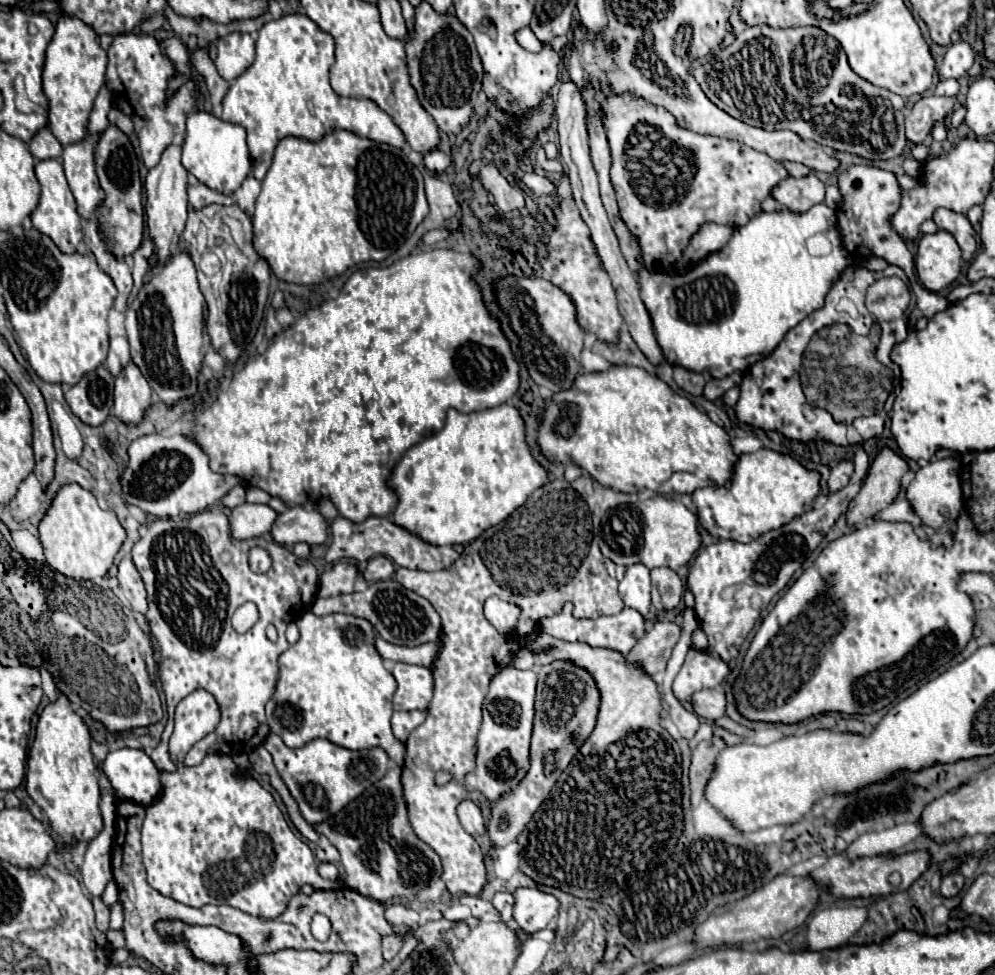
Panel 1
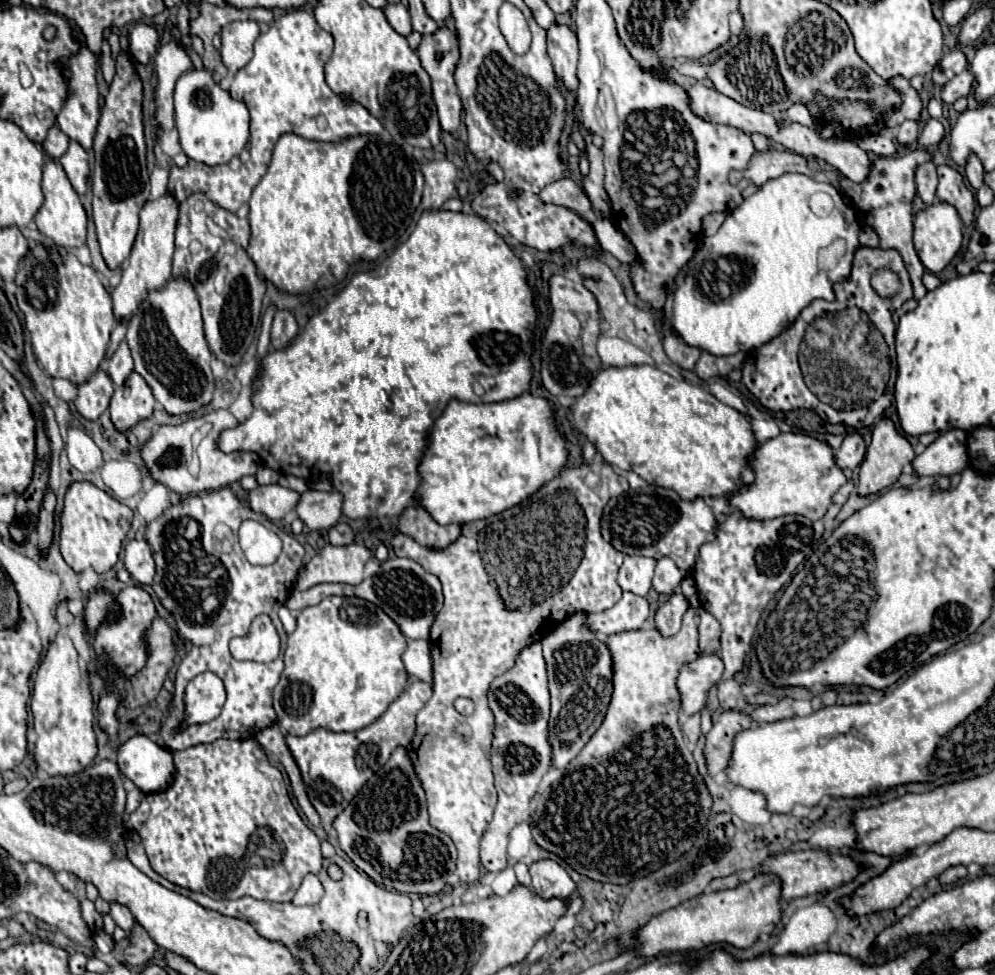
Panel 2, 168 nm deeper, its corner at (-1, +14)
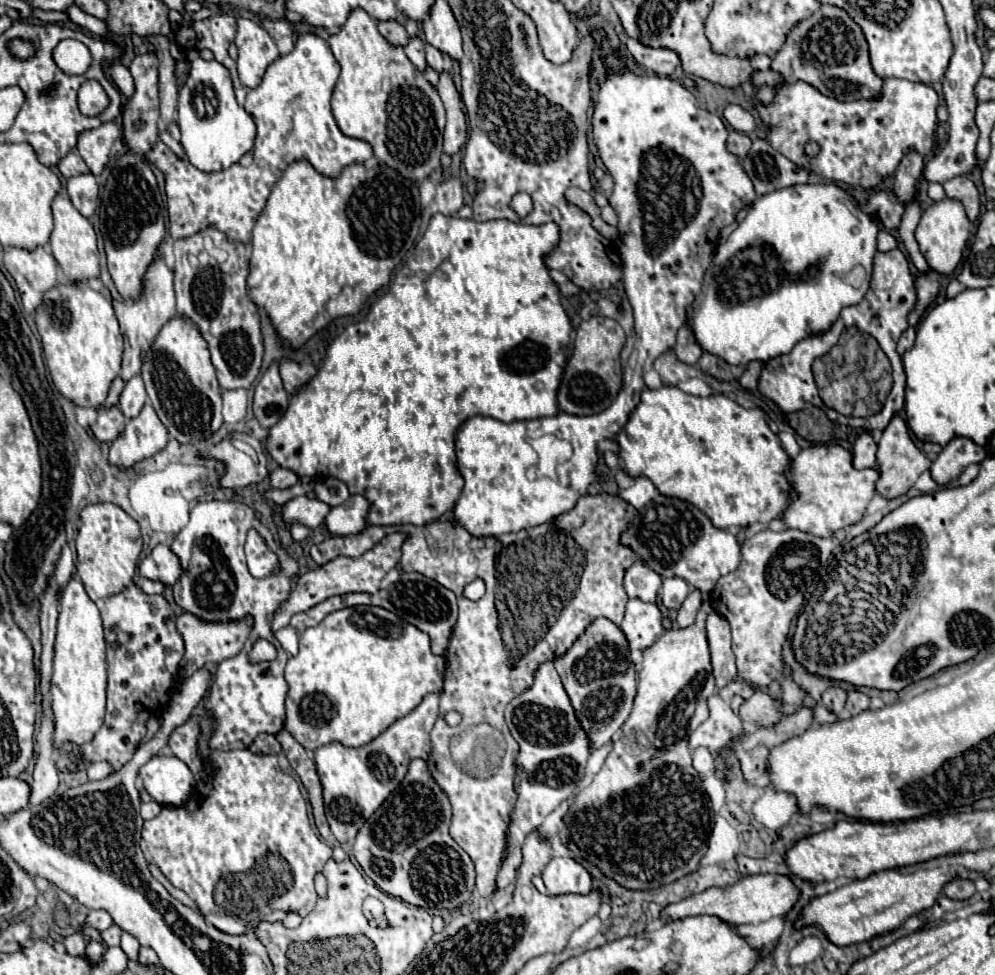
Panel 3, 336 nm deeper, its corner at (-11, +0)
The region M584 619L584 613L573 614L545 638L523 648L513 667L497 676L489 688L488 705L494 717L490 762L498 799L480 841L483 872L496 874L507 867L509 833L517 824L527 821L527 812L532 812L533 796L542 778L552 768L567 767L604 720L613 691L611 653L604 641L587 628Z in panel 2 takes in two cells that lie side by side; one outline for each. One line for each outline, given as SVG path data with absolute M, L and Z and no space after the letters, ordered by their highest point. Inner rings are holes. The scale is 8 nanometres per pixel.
M576 613L564 620L553 632L541 639L543 659L545 659L550 695L550 717L548 718L548 741L551 745L551 766L553 769L567 767L571 760L591 739L601 726L613 691L611 653L603 640L597 639L584 624L584 613Z
M541 641L523 648L513 667L493 680L487 699L494 717L490 762L498 799L480 841L480 863L483 872L496 874L508 865L509 833L517 824L527 821L539 783L552 769L548 741L550 695Z

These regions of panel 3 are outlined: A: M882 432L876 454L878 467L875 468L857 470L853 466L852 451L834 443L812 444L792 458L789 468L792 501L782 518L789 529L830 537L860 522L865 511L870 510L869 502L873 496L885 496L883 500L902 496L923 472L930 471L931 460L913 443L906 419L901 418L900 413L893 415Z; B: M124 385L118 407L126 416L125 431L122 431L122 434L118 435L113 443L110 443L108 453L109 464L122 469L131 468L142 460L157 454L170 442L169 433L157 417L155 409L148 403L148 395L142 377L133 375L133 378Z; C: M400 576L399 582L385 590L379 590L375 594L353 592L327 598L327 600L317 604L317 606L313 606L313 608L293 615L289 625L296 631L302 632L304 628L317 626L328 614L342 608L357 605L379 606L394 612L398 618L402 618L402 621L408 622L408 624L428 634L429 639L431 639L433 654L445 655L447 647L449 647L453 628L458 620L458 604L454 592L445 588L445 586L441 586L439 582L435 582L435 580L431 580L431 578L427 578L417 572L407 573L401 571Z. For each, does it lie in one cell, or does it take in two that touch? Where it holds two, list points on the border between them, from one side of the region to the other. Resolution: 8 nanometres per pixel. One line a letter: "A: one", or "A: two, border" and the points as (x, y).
A: two, border (878, 467), (879, 477), (875, 483), (877, 495)
B: two, border (147, 403), (138, 414), (126, 419)
C: one

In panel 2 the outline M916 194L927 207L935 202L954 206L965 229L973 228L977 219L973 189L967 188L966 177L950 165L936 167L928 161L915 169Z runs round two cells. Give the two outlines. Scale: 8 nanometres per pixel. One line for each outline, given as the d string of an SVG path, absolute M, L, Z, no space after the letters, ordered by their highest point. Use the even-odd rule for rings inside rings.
M928 161L915 169L914 176L916 194L920 196L923 204L927 207L938 202L936 188L938 185L937 167Z
M950 165L938 166L937 175L936 195L938 201L954 206L965 229L973 228L977 219L975 198L973 198L973 189L967 188L966 177Z

